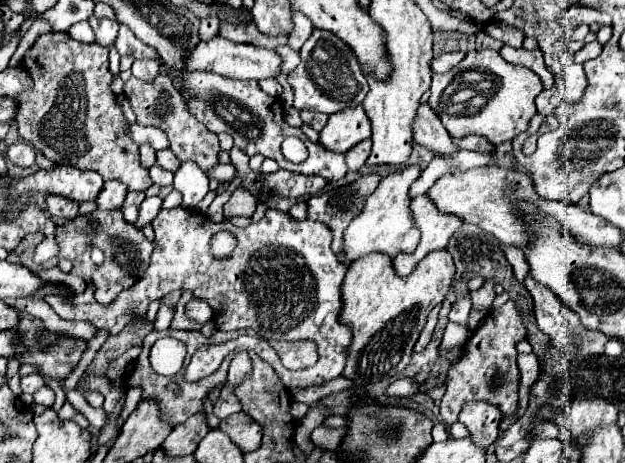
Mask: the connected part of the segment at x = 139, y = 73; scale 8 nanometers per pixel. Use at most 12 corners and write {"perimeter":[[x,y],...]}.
{"perimeter":[[136,59],[132,75],[152,81],[160,73],[156,59]]}

